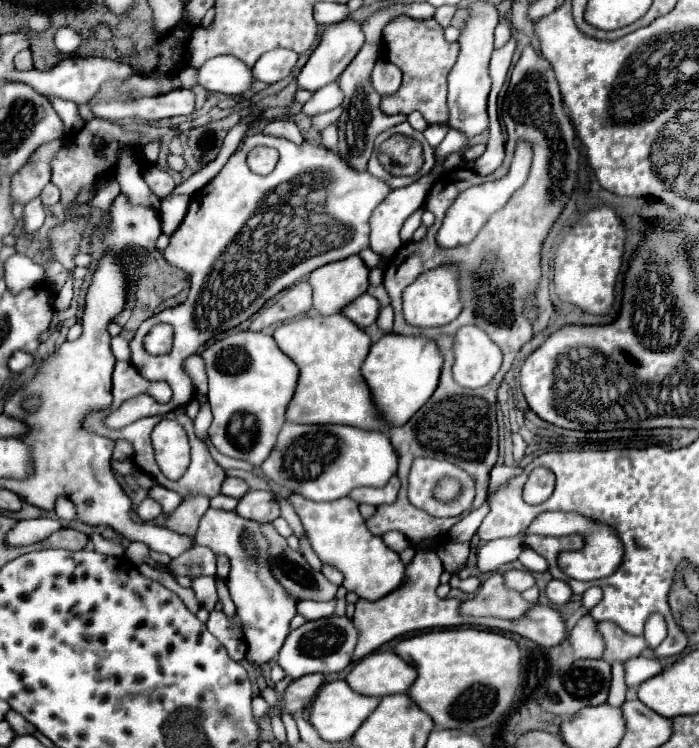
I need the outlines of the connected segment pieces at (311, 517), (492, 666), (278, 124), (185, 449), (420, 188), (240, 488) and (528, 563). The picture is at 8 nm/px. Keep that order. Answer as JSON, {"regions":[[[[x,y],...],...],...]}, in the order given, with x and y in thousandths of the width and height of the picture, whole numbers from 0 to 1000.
{"regions":[[[[415,660],[412,663],[415,674],[421,676],[423,687],[429,690],[432,695],[432,703],[446,725],[446,733],[449,738],[455,741],[455,746],[466,754],[475,754],[478,759],[484,759],[489,767],[492,767],[492,786],[498,791],[509,791],[512,797],[524,799],[524,802],[541,802],[546,797],[552,797],[555,791],[567,789],[575,775],[578,775],[578,754],[572,749],[572,743],[567,738],[561,738],[544,717],[535,717],[524,701],[521,701],[521,693],[515,690],[512,684],[512,674],[501,666],[492,666],[492,668],[478,668],[478,671],[446,671],[446,668],[438,668],[432,666],[429,660]]],[[[615,842],[569,858],[564,874],[595,893],[598,904],[584,920],[584,930],[621,963],[624,973],[678,979],[721,960],[732,944],[744,909],[744,869],[732,853],[715,845]]],[[[412,158],[383,163],[375,176],[383,179],[383,182],[403,182],[403,184],[421,190],[421,193],[432,193],[432,190],[435,190],[435,182],[429,179],[426,168],[423,168],[418,160],[412,160]]],[[[232,561],[217,575],[217,596],[229,628],[243,642],[255,642],[272,620],[272,594],[263,572],[252,561]]],[[[627,222],[621,230],[604,235],[601,241],[595,241],[587,249],[561,254],[555,259],[555,265],[532,283],[529,332],[538,340],[544,340],[549,345],[561,345],[572,334],[572,329],[575,329],[572,305],[584,289],[589,289],[598,278],[604,278],[609,259],[615,254],[615,243],[624,238],[627,227],[632,227],[632,222]]],[[[323,639],[315,652],[315,660],[332,663],[332,666],[346,666],[352,658],[355,658],[355,647],[343,639]]],[[[753,733],[753,735],[744,741],[741,749],[744,749],[747,757],[750,757],[753,762],[758,762],[758,765],[781,765],[781,762],[784,762],[781,749],[778,749],[775,743],[770,743],[770,741],[767,741],[764,735],[758,735],[758,733]]]]}

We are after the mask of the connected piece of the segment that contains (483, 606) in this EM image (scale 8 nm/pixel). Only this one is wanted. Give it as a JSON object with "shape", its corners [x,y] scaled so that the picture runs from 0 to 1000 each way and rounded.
{"shape":[[[707,765],[684,789],[684,794],[658,810],[661,821],[672,824],[710,824],[724,829],[738,829],[755,818],[755,807],[744,791],[727,789],[718,781],[718,767]]]}

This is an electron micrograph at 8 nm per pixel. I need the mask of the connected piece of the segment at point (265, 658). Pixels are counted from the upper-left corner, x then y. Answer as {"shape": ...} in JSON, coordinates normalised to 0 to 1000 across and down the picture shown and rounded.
{"shape":[[[298,679],[286,695],[283,711],[278,717],[280,730],[298,730],[306,741],[320,741],[329,746],[329,770],[323,775],[332,805],[338,807],[338,821],[346,832],[346,842],[355,858],[352,880],[361,888],[386,885],[403,866],[412,845],[415,829],[423,824],[423,802],[406,789],[406,783],[389,770],[386,762],[386,733],[381,717],[372,711],[372,701],[340,690],[338,684],[303,682]]]}

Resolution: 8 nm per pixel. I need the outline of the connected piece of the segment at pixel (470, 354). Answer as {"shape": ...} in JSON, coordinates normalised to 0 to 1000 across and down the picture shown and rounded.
{"shape":[[[658,439],[649,449],[647,468],[652,471],[652,487],[647,487],[649,508],[664,519],[681,520],[695,516],[718,487],[718,473],[712,463],[701,455],[695,460],[695,444],[687,439]]]}

